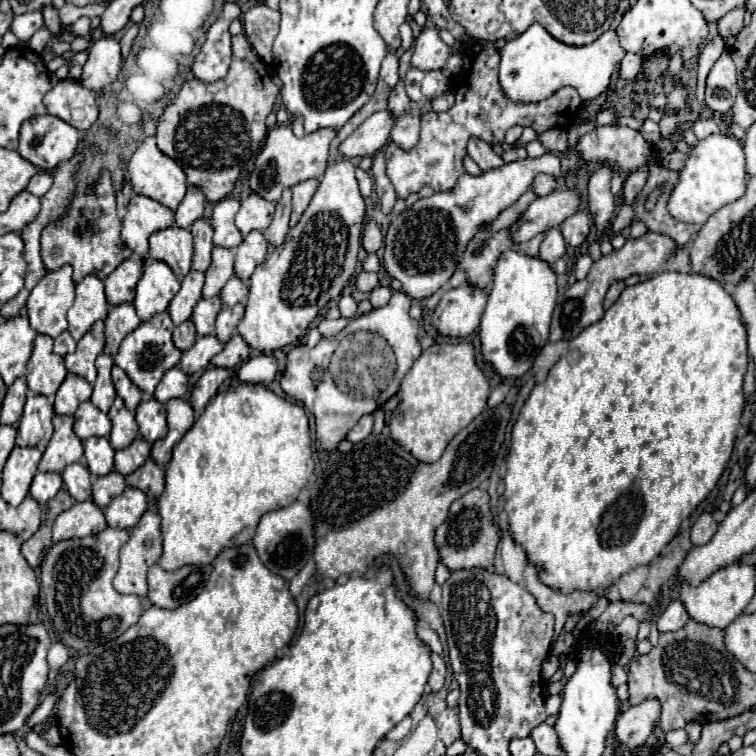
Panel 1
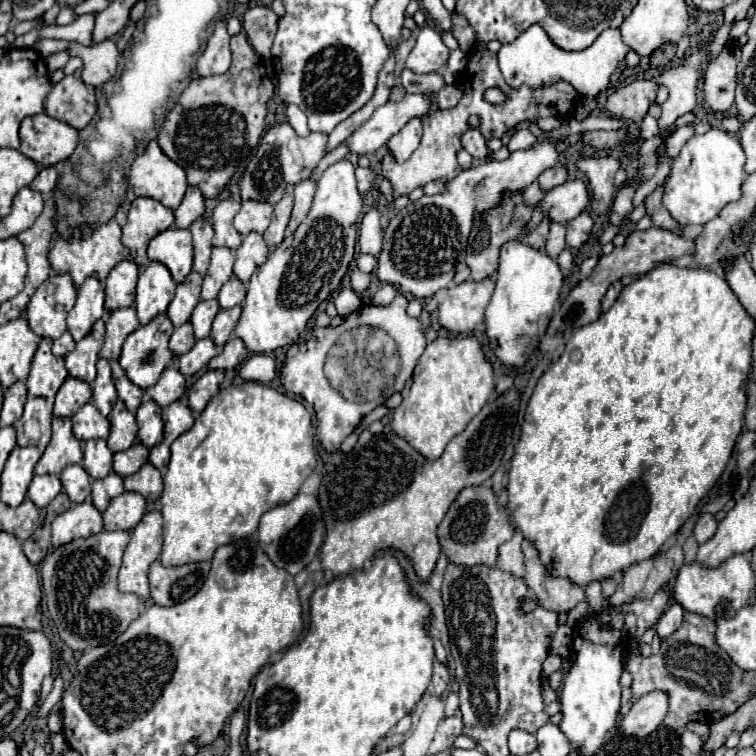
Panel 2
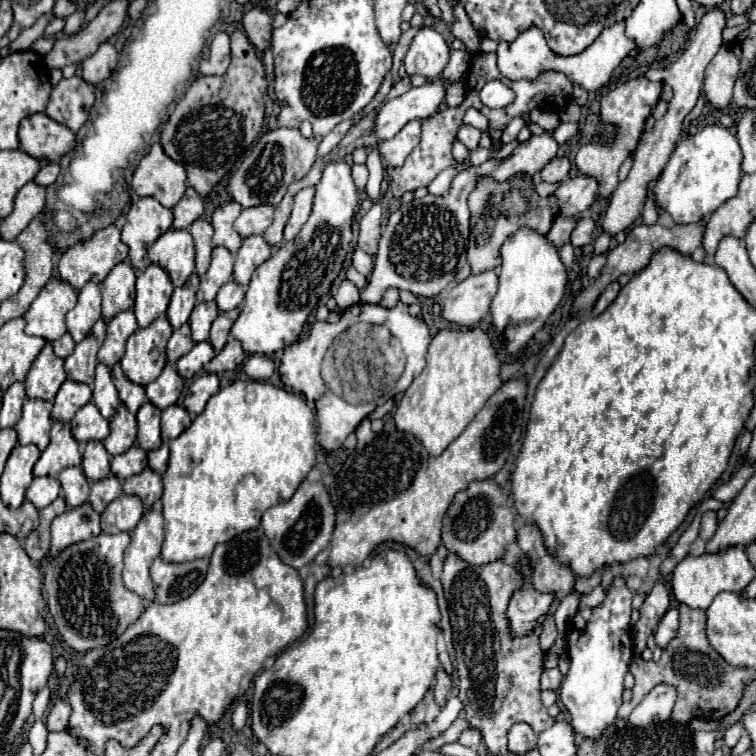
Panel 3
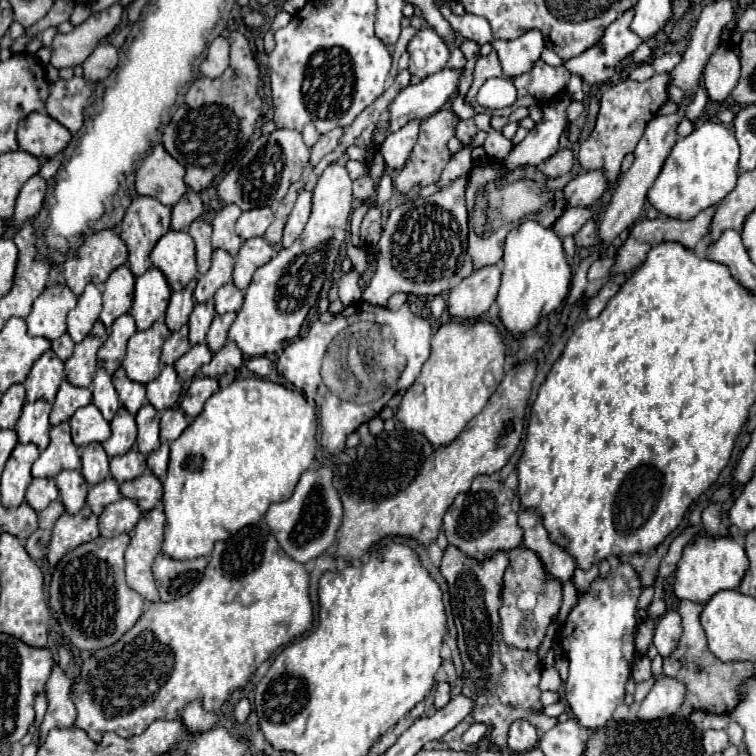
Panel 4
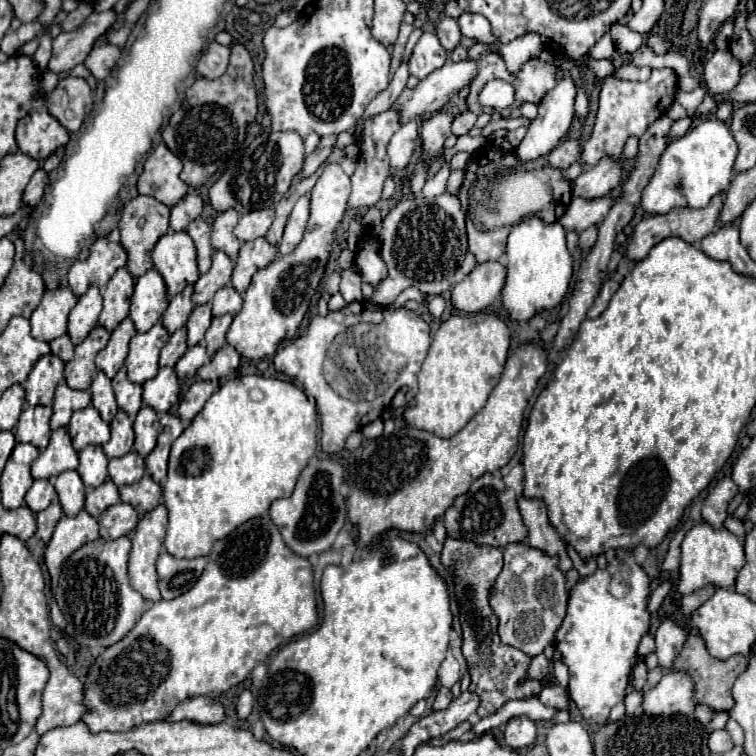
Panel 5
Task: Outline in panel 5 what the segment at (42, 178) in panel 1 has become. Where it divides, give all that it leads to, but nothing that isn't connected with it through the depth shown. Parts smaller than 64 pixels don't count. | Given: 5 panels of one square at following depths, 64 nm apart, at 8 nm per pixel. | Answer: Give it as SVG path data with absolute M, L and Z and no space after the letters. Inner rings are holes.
M60 146L60 148L58 148L54 154L52 154L52 156L48 156L48 158L46 158L42 168L44 168L46 172L52 172L54 168L58 168L58 164L62 162L62 158L64 158L64 146Z

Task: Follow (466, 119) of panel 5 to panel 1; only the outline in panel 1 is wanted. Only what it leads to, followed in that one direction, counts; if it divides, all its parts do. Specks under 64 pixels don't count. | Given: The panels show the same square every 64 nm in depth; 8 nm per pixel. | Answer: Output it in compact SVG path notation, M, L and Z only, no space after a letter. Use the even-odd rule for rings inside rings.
M470 138L468 140L468 156L482 168L482 170L490 170L490 168L496 168L496 166L502 166L504 160L494 154L492 146L480 138Z

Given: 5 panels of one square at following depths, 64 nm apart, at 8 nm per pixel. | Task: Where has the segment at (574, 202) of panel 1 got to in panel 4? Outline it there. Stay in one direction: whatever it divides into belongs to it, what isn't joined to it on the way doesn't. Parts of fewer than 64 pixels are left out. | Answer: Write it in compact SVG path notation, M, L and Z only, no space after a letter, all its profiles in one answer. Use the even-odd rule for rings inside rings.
M590 170L590 172L578 174L572 182L568 182L564 188L564 194L566 194L568 206L592 206L602 198L606 188L608 188L608 182L604 172Z

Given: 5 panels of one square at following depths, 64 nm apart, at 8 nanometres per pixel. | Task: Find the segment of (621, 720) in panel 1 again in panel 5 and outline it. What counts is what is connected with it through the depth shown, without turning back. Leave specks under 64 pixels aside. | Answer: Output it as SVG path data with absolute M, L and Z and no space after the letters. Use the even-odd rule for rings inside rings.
M668 672L656 684L656 688L644 694L642 708L650 716L668 716L682 714L694 718L696 700L694 700L694 680L688 672Z

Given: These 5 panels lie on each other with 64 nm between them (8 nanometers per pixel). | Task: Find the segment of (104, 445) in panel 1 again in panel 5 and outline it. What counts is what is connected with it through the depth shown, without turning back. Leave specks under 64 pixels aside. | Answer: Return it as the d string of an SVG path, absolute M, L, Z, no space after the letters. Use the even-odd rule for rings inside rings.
M88 446L80 454L78 474L86 488L96 488L108 478L108 458L100 446Z

